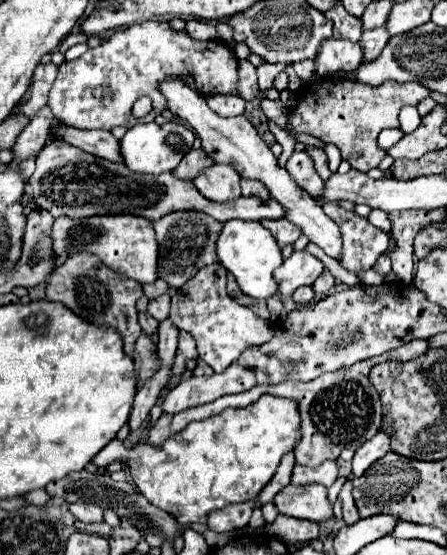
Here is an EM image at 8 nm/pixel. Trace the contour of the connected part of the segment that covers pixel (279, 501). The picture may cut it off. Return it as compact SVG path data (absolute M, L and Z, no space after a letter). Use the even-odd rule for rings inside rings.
M304 484L304 486L286 486L274 496L274 506L280 514L322 522L332 518L332 504L328 500L328 488L322 484Z

